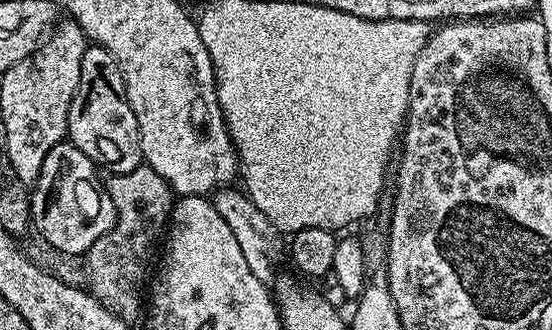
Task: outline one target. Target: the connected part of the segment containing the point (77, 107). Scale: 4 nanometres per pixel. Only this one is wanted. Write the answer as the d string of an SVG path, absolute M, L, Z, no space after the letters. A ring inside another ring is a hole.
M88 46L86 53L84 53L81 57L81 81L77 85L77 93L73 97L73 101L69 105L69 117L67 118L67 139L77 149L81 149L81 153L85 153L90 159L95 160L96 164L98 164L100 168L108 167L106 170L113 175L133 173L133 169L137 169L143 163L143 150L141 149L141 141L139 140L139 126L137 125L137 117L133 117L133 109L127 100L127 86L123 80L123 74L119 68L118 61L116 61L113 57L113 53L109 53L101 46Z

